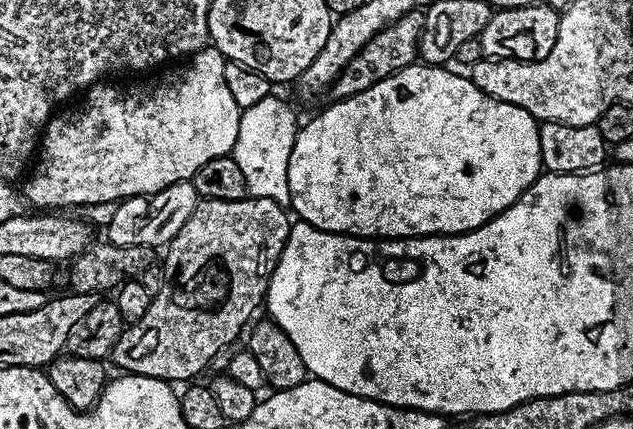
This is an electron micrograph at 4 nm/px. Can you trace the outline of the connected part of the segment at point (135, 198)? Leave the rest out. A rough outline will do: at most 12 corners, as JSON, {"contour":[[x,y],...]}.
{"contour":[[189,181],[120,200],[119,246],[164,248],[198,202]]}

